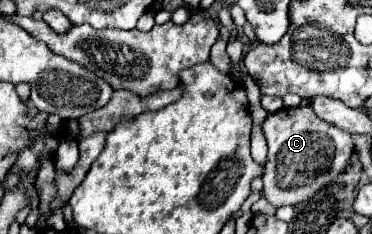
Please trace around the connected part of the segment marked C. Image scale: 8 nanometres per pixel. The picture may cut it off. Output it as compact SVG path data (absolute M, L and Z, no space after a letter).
M311 105L291 109L283 107L281 111L267 115L261 131L269 145L267 167L263 175L263 197L275 207L297 205L329 187L331 181L345 173L345 167L355 153L353 137L319 119Z

